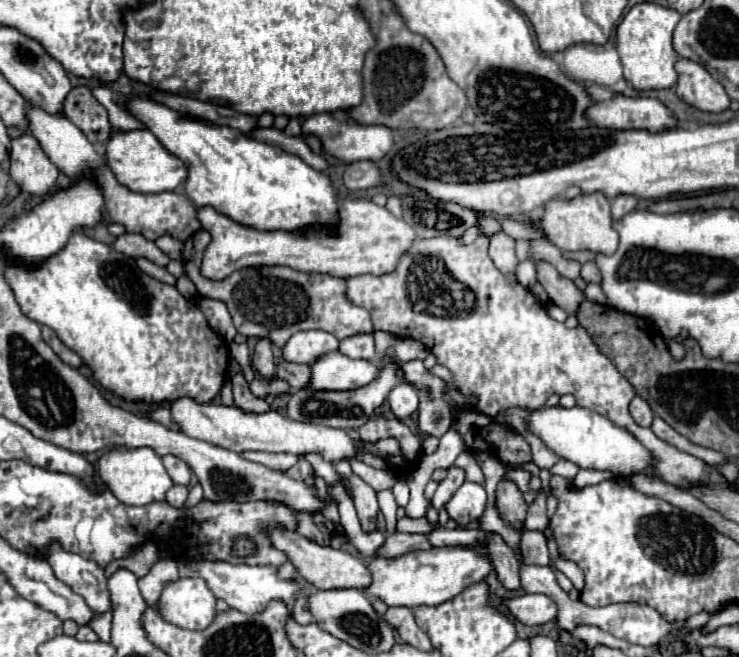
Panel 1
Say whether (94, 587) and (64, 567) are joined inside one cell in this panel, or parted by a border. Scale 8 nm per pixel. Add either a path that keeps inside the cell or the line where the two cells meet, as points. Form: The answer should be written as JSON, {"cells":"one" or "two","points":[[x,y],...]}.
{"cells":"one","points":[[92,589],[67,577]]}

